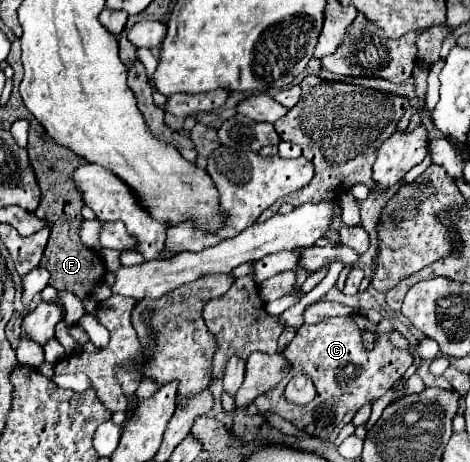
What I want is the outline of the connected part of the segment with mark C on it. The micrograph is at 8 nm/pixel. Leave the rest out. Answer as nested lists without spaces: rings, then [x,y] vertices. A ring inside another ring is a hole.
[[[352,314],[352,316],[344,316],[344,318],[338,318],[338,316],[328,318],[314,326],[304,324],[296,332],[294,340],[282,352],[282,356],[292,362],[292,372],[280,384],[276,384],[272,390],[268,390],[266,394],[262,394],[254,400],[258,410],[276,412],[282,418],[290,420],[296,428],[306,430],[310,436],[334,442],[336,436],[340,434],[340,430],[348,422],[352,422],[354,414],[364,404],[368,404],[368,402],[372,404],[378,398],[382,398],[392,388],[392,384],[398,378],[402,378],[404,372],[414,362],[410,350],[392,346],[392,342],[390,342],[390,334],[394,330],[392,320],[384,318],[380,324],[374,326],[374,330],[378,332],[378,344],[374,346],[372,352],[366,352],[362,346],[364,330],[370,330],[370,320],[360,314]],[[296,372],[308,374],[316,386],[316,398],[306,406],[290,404],[284,398],[284,388]]]

